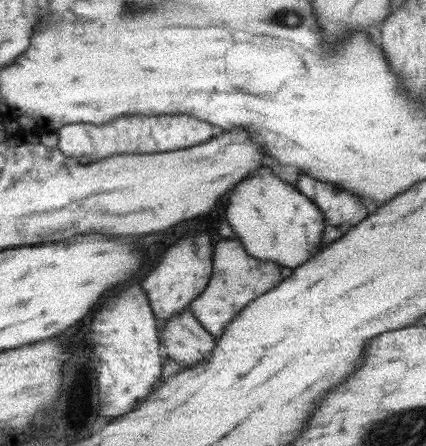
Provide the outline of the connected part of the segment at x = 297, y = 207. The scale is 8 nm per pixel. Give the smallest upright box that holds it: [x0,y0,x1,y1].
[226,165,325,269]

